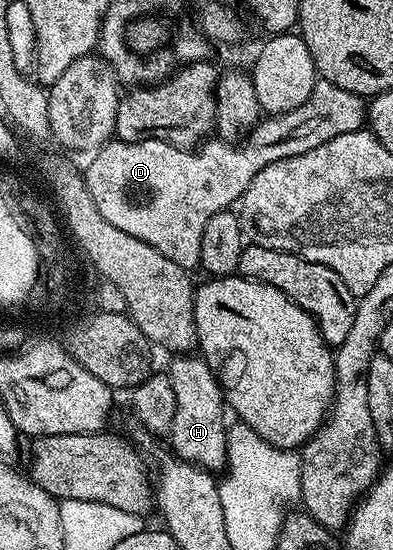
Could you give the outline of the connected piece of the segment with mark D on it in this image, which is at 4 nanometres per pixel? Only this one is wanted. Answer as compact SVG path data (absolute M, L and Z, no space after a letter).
M319 78L313 86L313 94L309 94L309 98L305 98L297 110L260 119L246 133L247 141L244 144L233 144L230 139L211 138L194 150L188 150L160 140L142 140L130 144L118 138L112 139L90 157L91 165L85 168L87 189L105 222L117 226L117 230L125 230L125 234L133 234L133 238L141 238L141 242L153 246L153 250L161 250L161 254L177 262L177 266L191 270L199 264L205 222L209 222L213 214L228 211L231 203L234 200L236 203L246 192L249 182L253 182L258 172L278 160L305 154L341 134L360 131L364 127L367 110L364 97L341 90L341 86L333 86L333 82Z

